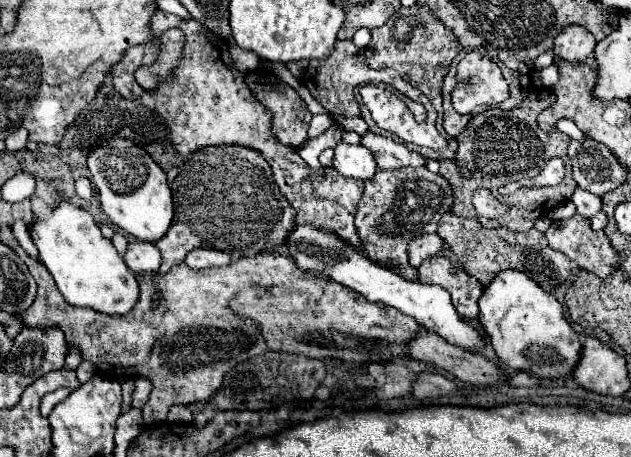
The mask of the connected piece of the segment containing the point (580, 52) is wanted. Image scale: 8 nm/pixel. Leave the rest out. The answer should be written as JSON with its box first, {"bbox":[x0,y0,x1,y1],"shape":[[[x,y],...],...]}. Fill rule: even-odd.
{"bbox":[555,25,595,63],"shape":[[[571,25],[567,29],[563,29],[559,33],[559,37],[555,39],[555,55],[559,59],[571,61],[571,63],[581,63],[587,61],[595,49],[595,39],[589,31],[583,31],[583,27]]]}

